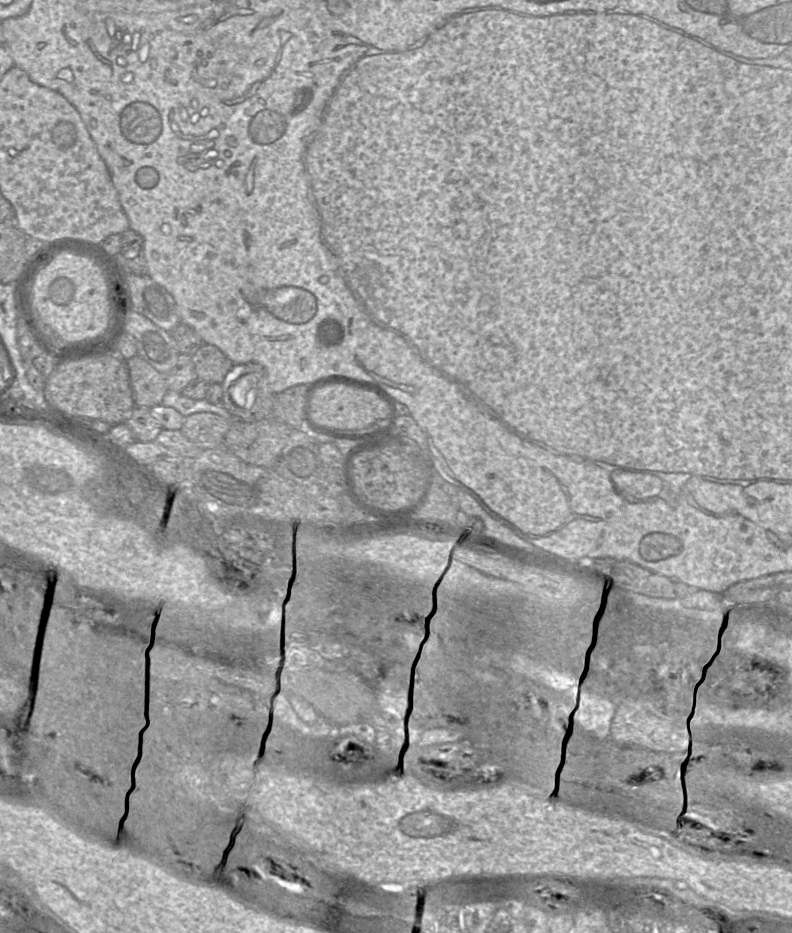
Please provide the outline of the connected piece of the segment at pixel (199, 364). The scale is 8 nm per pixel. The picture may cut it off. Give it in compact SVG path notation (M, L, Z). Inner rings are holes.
M207 343L191 356L197 378L207 383L220 384L233 364L218 347Z

